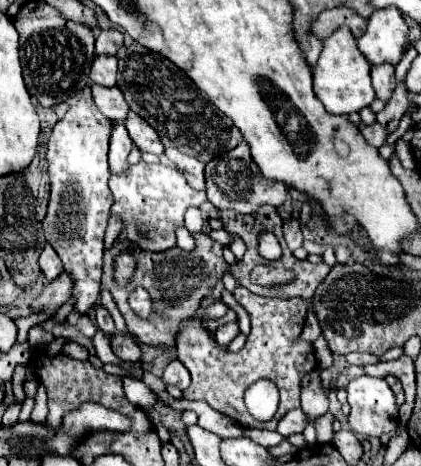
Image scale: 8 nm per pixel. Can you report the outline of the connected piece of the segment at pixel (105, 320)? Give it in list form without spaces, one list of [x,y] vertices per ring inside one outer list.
[[[96,305],[96,307],[94,307],[94,313],[96,313],[96,323],[98,323],[98,327],[100,327],[104,333],[112,333],[112,331],[114,331],[114,321],[112,321],[110,313],[108,313],[102,305]]]

